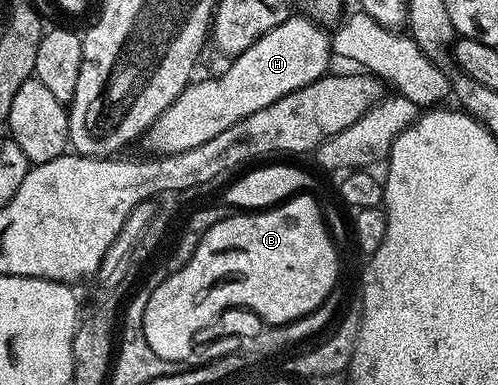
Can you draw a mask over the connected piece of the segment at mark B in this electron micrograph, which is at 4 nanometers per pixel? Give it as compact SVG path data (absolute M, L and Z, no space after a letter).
M300 193L268 209L254 210L252 213L234 213L225 221L219 221L215 225L211 225L211 229L207 229L207 233L199 241L199 249L195 249L195 253L187 261L187 265L183 265L181 271L170 273L167 279L151 293L146 312L143 313L143 333L147 337L147 345L151 345L151 349L160 359L166 359L177 365L180 364L180 359L187 358L189 350L195 347L195 336L199 333L201 323L205 323L205 319L209 319L209 315L217 315L217 311L221 311L221 307L225 307L225 303L241 303L246 311L253 311L257 314L262 324L265 325L269 325L269 323L277 323L277 325L295 323L312 316L309 314L332 293L333 286L337 283L337 251L332 247L333 239L329 236L328 229L325 228L321 207L312 199L311 195Z

